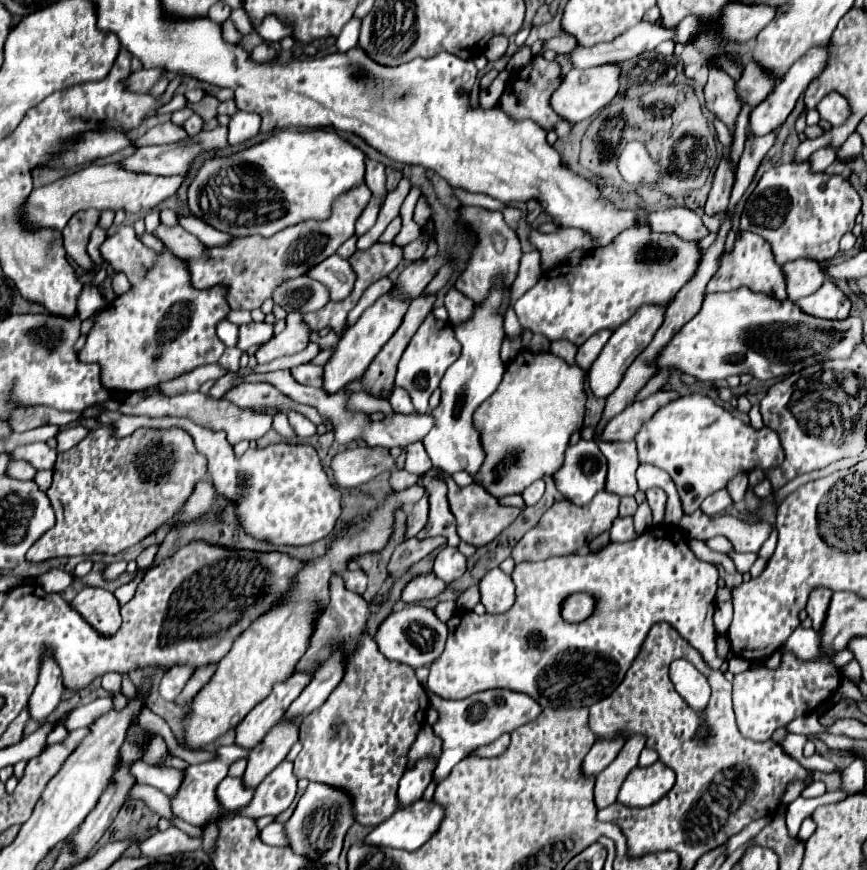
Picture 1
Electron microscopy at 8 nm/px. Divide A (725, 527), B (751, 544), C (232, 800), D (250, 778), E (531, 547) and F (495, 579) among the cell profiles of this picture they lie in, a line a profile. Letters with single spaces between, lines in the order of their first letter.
A B
C
D
E
F

